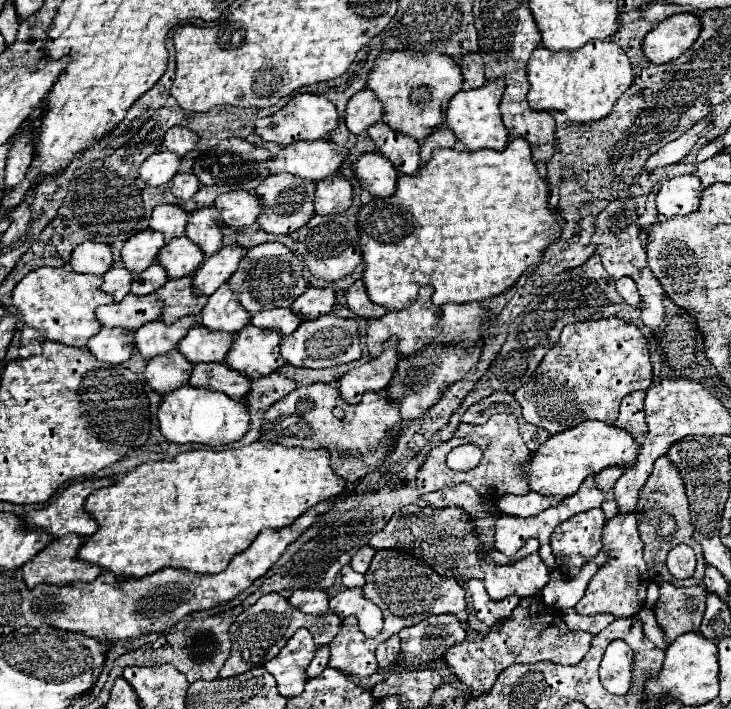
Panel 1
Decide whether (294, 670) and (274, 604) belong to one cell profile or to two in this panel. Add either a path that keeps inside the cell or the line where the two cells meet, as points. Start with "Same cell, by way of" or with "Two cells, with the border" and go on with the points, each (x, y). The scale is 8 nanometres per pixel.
Two cells, with the border (264, 666), (278, 655), (286, 646), (288, 639), (298, 629), (308, 629), (313, 635), (317, 648)

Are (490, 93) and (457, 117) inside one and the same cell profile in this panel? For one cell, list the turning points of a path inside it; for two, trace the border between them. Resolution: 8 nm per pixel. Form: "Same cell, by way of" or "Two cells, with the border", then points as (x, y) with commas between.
Same cell, by way of (473, 108), (468, 113)

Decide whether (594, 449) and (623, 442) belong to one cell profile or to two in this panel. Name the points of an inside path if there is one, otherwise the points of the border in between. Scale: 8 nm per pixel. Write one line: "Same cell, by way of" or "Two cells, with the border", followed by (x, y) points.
Same cell, by way of (606, 443)

